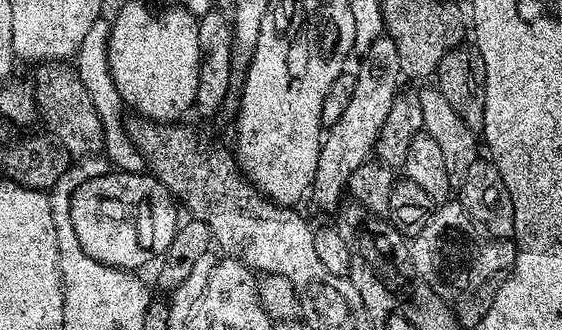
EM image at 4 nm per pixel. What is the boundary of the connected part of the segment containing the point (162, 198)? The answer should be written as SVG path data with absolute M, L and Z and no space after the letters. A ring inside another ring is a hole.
M109 170L103 176L94 177L76 189L72 198L72 226L76 229L76 238L80 238L80 246L92 258L96 258L113 268L142 270L158 255L169 253L170 243L180 223L179 205L168 189L155 176L138 172L115 172Z

